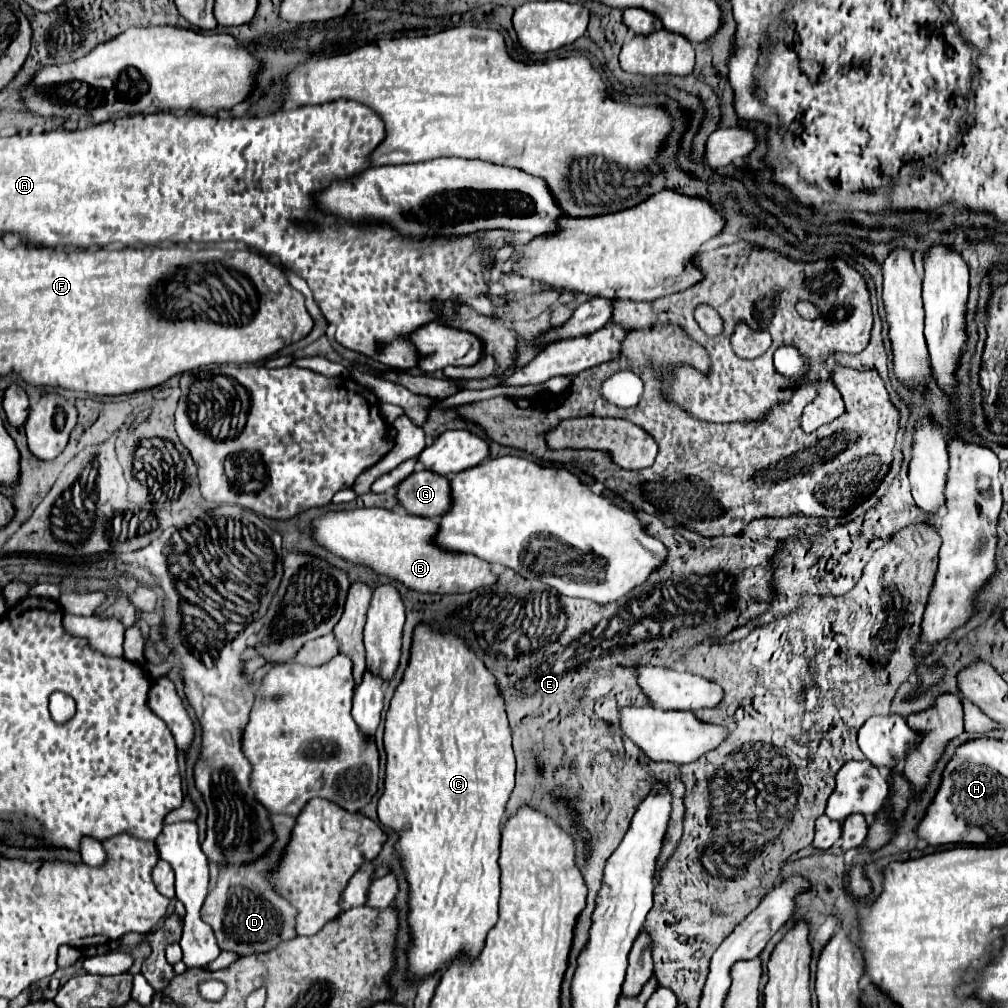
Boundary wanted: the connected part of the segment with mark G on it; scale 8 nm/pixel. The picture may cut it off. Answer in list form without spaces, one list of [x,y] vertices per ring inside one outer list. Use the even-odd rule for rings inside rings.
[[[416,470],[396,486],[398,504],[414,516],[438,518],[450,508],[448,478],[428,470]]]

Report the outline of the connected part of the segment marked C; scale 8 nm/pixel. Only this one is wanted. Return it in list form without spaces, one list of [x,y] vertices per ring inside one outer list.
[[[418,626],[412,640],[412,656],[410,664],[404,672],[404,680],[394,692],[390,702],[390,710],[386,714],[386,730],[384,730],[384,750],[386,750],[386,778],[384,778],[384,794],[378,800],[378,818],[384,826],[398,834],[394,844],[394,856],[400,862],[400,868],[408,882],[408,926],[410,926],[410,946],[406,950],[408,958],[408,982],[420,982],[434,972],[442,972],[450,966],[450,960],[466,956],[474,960],[484,946],[488,930],[498,920],[498,894],[500,894],[500,868],[498,868],[498,854],[500,854],[500,822],[504,818],[506,802],[510,800],[514,788],[514,754],[512,754],[512,736],[508,728],[508,718],[504,712],[504,700],[498,694],[496,678],[486,670],[482,660],[458,638],[456,634],[440,634],[430,630],[428,626]]]

